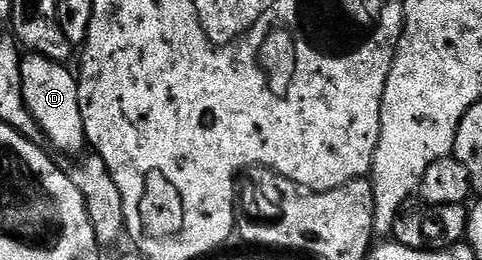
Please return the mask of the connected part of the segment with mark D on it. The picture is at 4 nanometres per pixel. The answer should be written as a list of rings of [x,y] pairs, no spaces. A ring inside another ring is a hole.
[[[38,55],[24,56],[21,63],[23,98],[33,119],[37,121],[41,131],[45,131],[47,145],[52,150],[60,149],[61,152],[67,153],[63,155],[79,155],[87,145],[87,136],[79,106],[79,83],[76,74],[72,70],[70,73],[67,68],[66,64]]]

